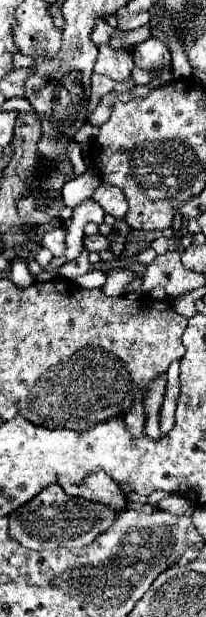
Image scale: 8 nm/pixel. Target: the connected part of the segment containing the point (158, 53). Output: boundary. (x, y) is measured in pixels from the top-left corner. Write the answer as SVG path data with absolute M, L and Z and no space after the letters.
M149 38L145 42L141 42L137 46L137 56L135 56L135 64L142 70L150 73L159 71L171 62L169 50L165 46L165 42L161 42L159 38Z

